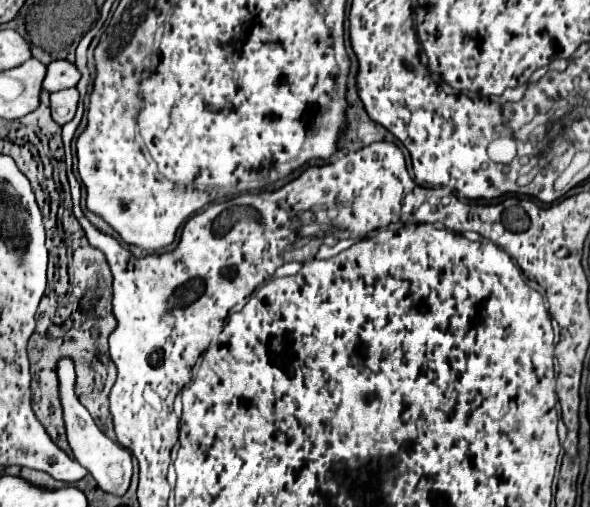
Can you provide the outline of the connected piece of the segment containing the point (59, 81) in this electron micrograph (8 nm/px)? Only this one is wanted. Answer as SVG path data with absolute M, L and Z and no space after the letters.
M54 60L48 64L48 74L44 76L44 86L42 90L46 92L58 92L76 86L80 80L80 72L76 70L74 64L66 60Z

